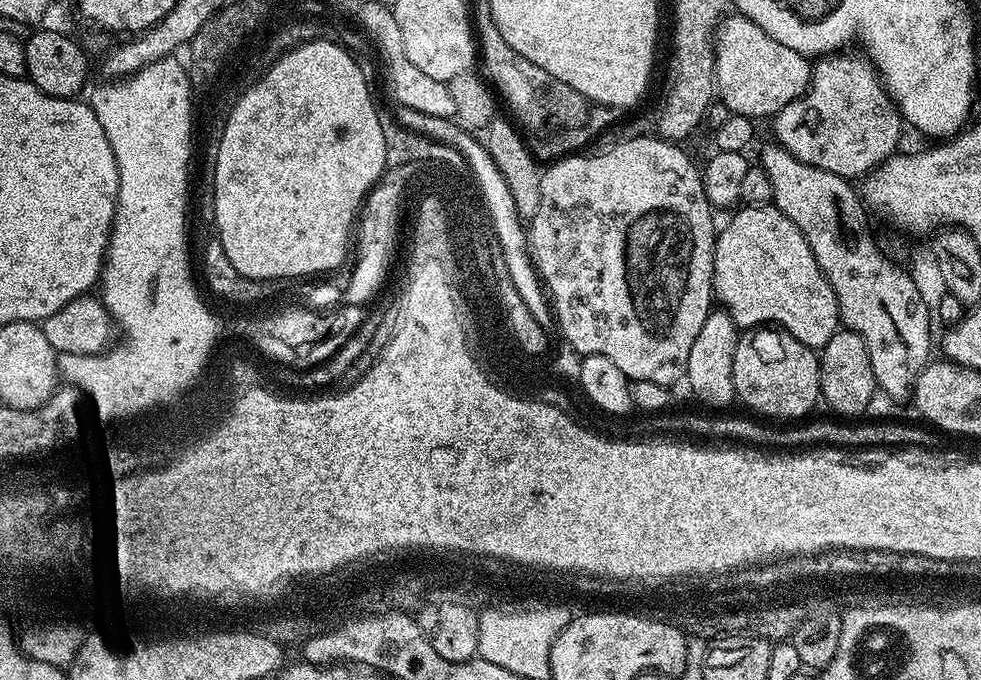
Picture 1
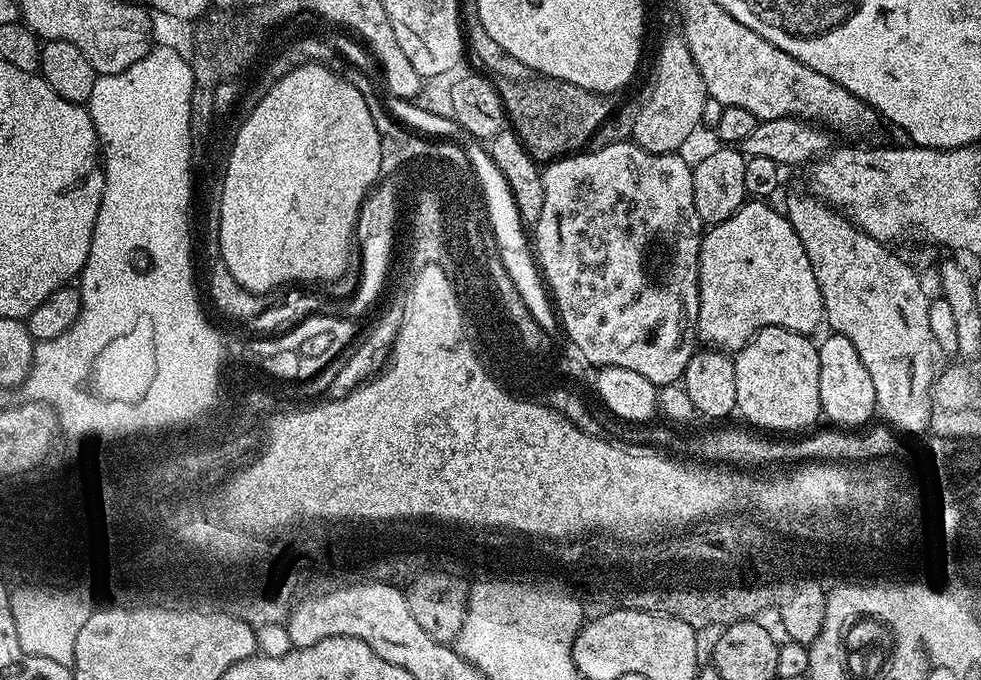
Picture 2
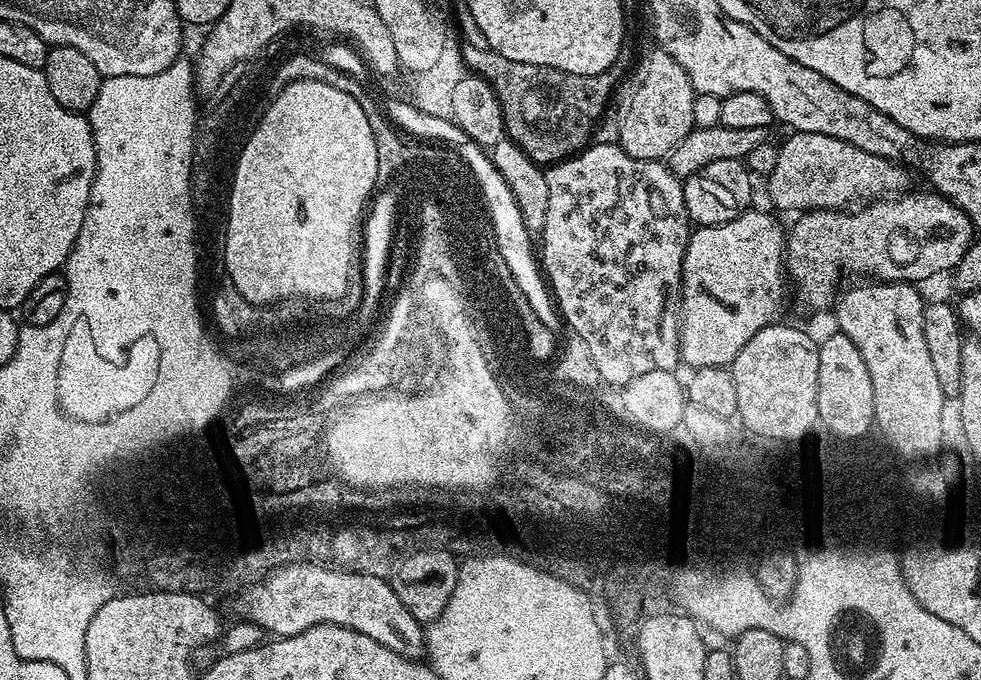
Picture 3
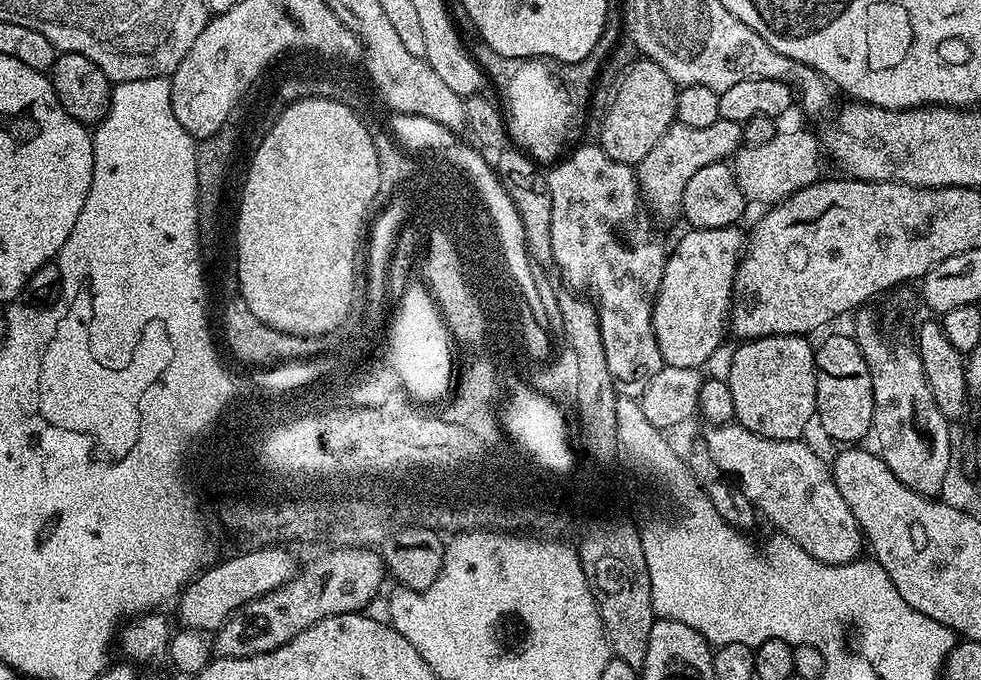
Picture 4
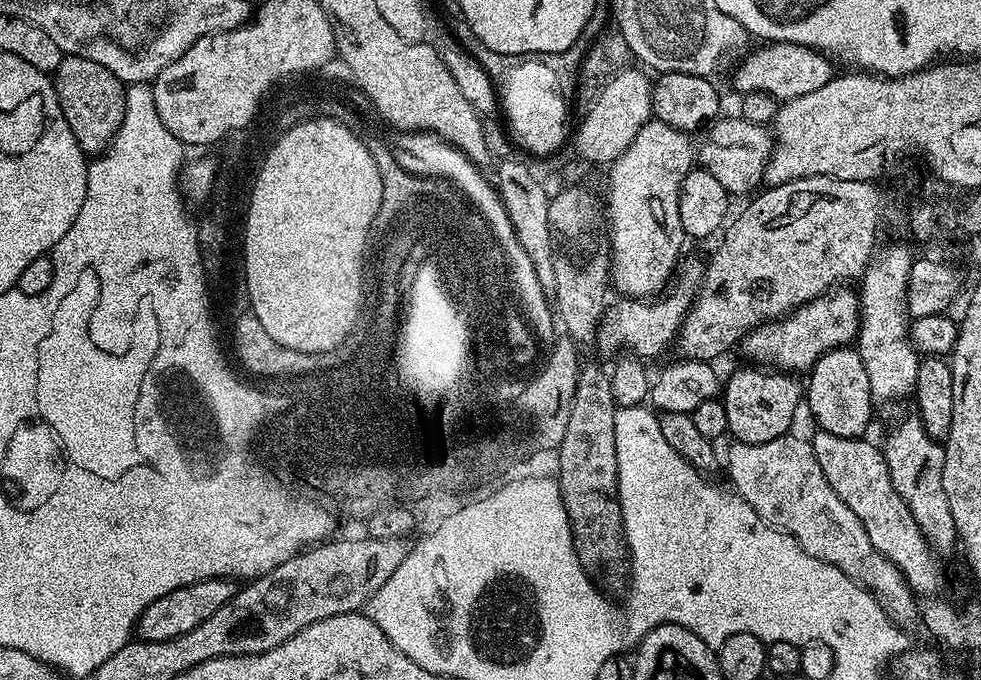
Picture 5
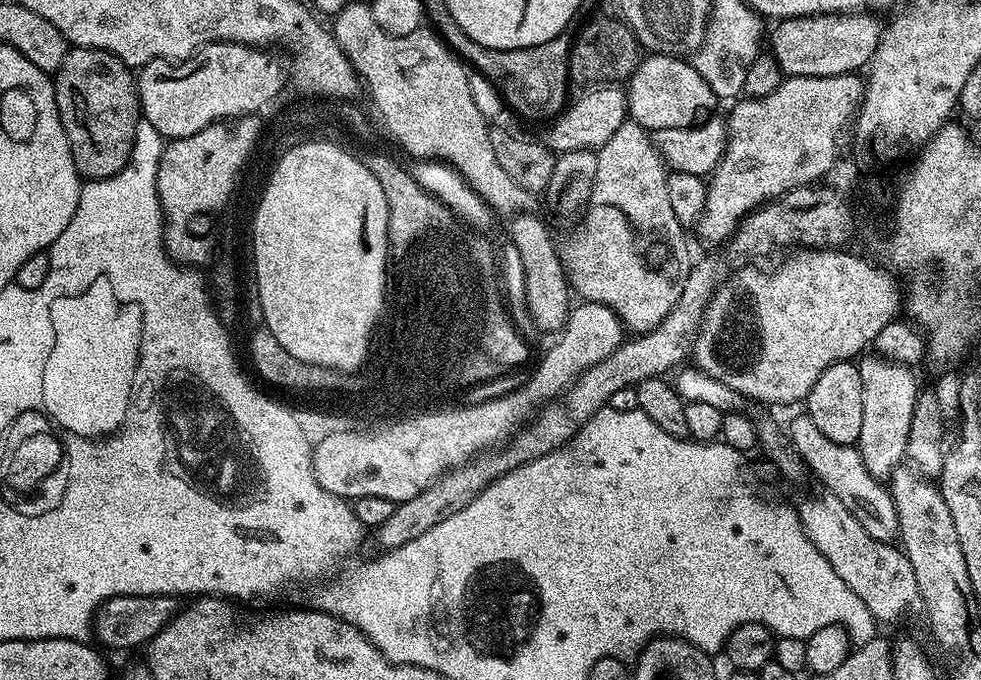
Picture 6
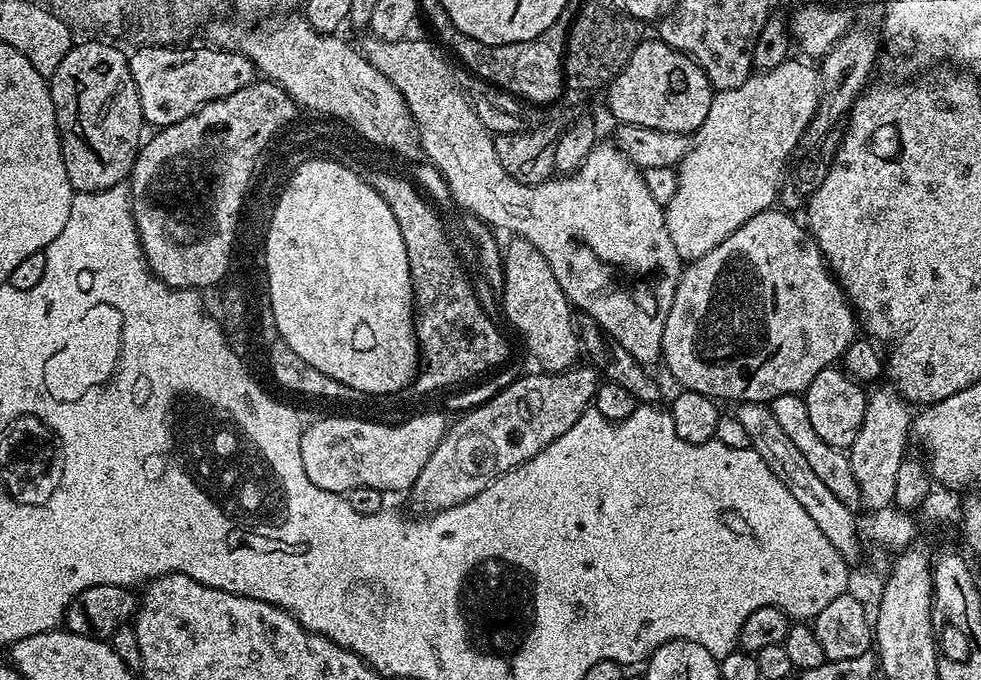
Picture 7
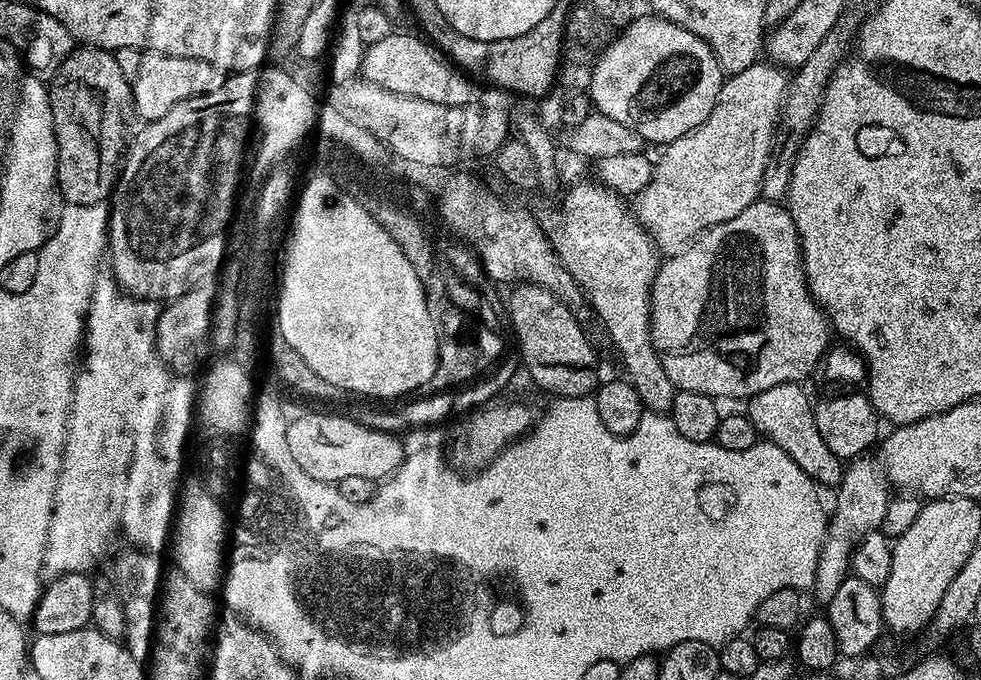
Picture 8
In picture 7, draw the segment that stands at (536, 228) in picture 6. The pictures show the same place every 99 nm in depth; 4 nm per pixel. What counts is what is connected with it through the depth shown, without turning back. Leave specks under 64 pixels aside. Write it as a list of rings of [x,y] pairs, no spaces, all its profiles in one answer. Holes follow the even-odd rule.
[[[519,238],[509,239],[509,244],[505,243],[502,248],[503,253],[503,268],[504,268],[504,298],[503,298],[503,319],[509,324],[512,323],[514,327],[520,331],[520,336],[524,339],[524,344],[528,347],[528,352],[537,360],[539,367],[545,372],[564,372],[577,363],[576,359],[581,359],[582,349],[580,346],[580,337],[576,335],[576,325],[574,323],[574,308],[573,305],[568,303],[566,294],[562,290],[562,286],[558,286],[558,278],[554,278],[554,270],[550,270],[550,262],[546,262],[546,258],[542,258],[542,254],[537,248],[532,245],[528,240]]]

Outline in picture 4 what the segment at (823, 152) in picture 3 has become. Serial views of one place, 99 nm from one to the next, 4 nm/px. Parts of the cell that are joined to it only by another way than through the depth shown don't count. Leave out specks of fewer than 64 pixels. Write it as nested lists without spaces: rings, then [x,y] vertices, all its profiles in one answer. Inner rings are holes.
[[[780,130],[774,138],[770,138],[770,142],[762,146],[741,147],[731,157],[730,167],[745,201],[752,203],[753,200],[756,204],[771,206],[821,179],[820,156],[822,157],[822,144],[817,137],[815,140],[808,132]]]

